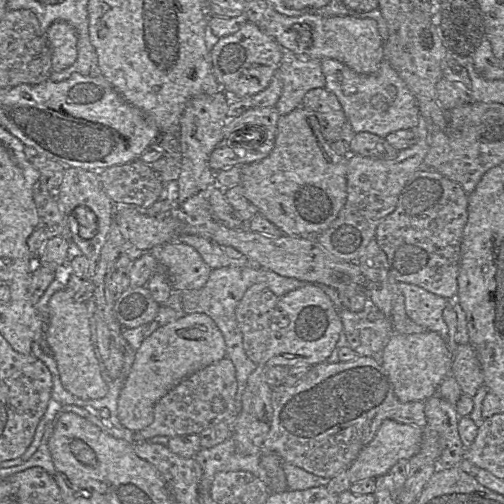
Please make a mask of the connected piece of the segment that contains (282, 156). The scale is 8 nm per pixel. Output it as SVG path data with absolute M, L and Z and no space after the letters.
M303 106L279 117L276 139L270 154L260 161L240 166L240 171L244 197L259 209L259 214L288 236L316 240L316 236L336 219L346 201L347 156L334 152L331 144L323 137L315 114Z

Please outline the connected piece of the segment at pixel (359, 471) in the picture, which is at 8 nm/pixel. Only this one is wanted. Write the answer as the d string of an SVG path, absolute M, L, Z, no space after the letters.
M391 419L385 420L376 436L361 450L357 458L347 469L351 484L368 478L377 478L387 474L401 459L409 460L420 451L423 428L416 425L401 424Z

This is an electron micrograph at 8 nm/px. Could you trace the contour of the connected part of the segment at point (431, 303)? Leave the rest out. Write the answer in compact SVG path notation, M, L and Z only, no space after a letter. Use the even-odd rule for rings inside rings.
M398 283L398 289L404 297L407 316L427 331L438 333L448 345L448 327L442 313L450 301L409 283Z

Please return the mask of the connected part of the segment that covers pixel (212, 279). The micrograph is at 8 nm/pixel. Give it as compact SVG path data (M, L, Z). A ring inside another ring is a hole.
M229 265L211 269L206 284L196 290L182 291L181 303L183 311L187 314L204 313L208 315L221 331L225 345L226 357L228 357L236 371L237 392L235 396L235 413L239 415L242 409L242 395L247 385L248 377L252 374L258 364L254 363L247 356L243 346L243 334L236 319L236 307L244 293L254 284L266 282L266 269L259 266Z

